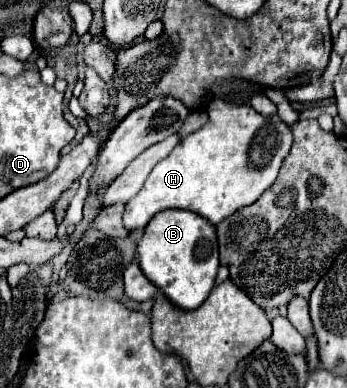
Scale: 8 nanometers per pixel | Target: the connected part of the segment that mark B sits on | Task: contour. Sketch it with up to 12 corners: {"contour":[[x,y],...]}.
{"contour":[[162,211],[138,241],[146,279],[198,309],[218,271],[216,227]]}

